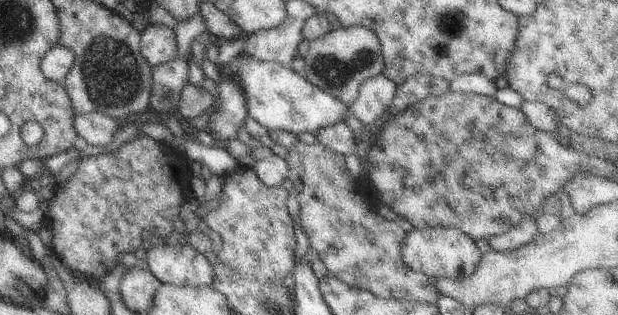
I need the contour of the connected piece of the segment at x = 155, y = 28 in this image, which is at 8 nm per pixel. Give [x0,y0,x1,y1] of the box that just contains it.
[140,25,178,67]

